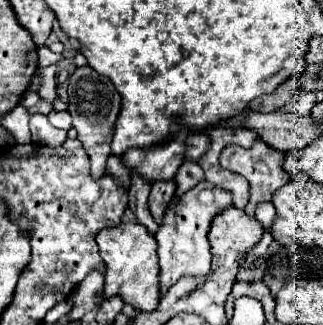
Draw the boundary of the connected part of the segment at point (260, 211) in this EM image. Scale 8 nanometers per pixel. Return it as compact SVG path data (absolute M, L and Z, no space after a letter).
M261 202L261 204L255 208L255 218L257 218L265 228L271 228L273 218L275 218L275 206L273 206L271 202Z

